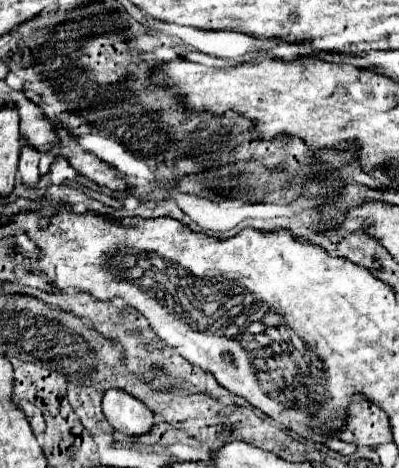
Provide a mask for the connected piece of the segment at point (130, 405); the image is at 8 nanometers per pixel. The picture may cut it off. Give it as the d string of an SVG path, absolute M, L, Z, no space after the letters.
M113 388L103 396L103 414L109 424L123 434L141 436L153 428L153 412L125 390Z

